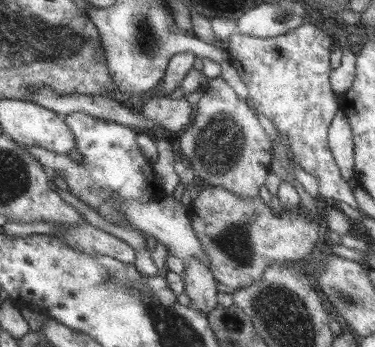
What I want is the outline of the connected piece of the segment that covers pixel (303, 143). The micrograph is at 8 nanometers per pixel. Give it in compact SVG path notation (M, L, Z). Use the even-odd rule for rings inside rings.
M309 22L285 35L268 37L268 39L256 39L256 37L248 37L248 35L235 34L225 44L229 62L237 69L238 77L248 88L248 97L254 103L254 107L273 122L278 132L286 134L292 158L306 173L318 178L320 197L344 201L357 209L357 198L353 194L353 189L342 177L340 168L328 147L328 130L336 112L340 109L340 101L338 102L334 98L335 93L332 91L329 81L332 37Z

